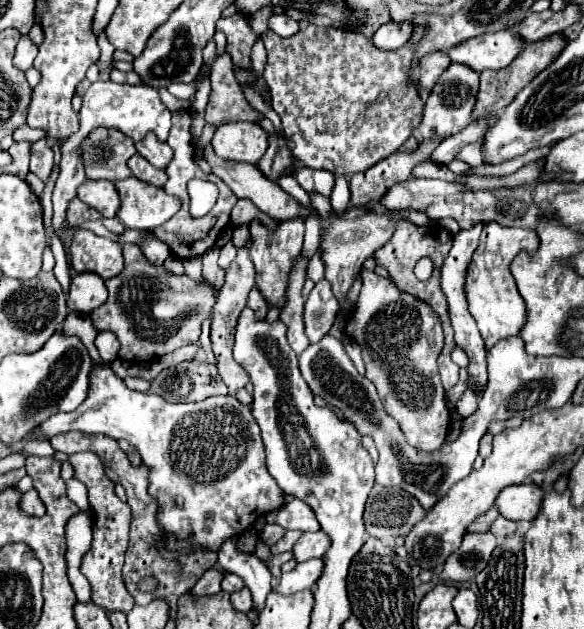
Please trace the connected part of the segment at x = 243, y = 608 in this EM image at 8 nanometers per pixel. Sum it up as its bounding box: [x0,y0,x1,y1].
[231,587,251,613]

